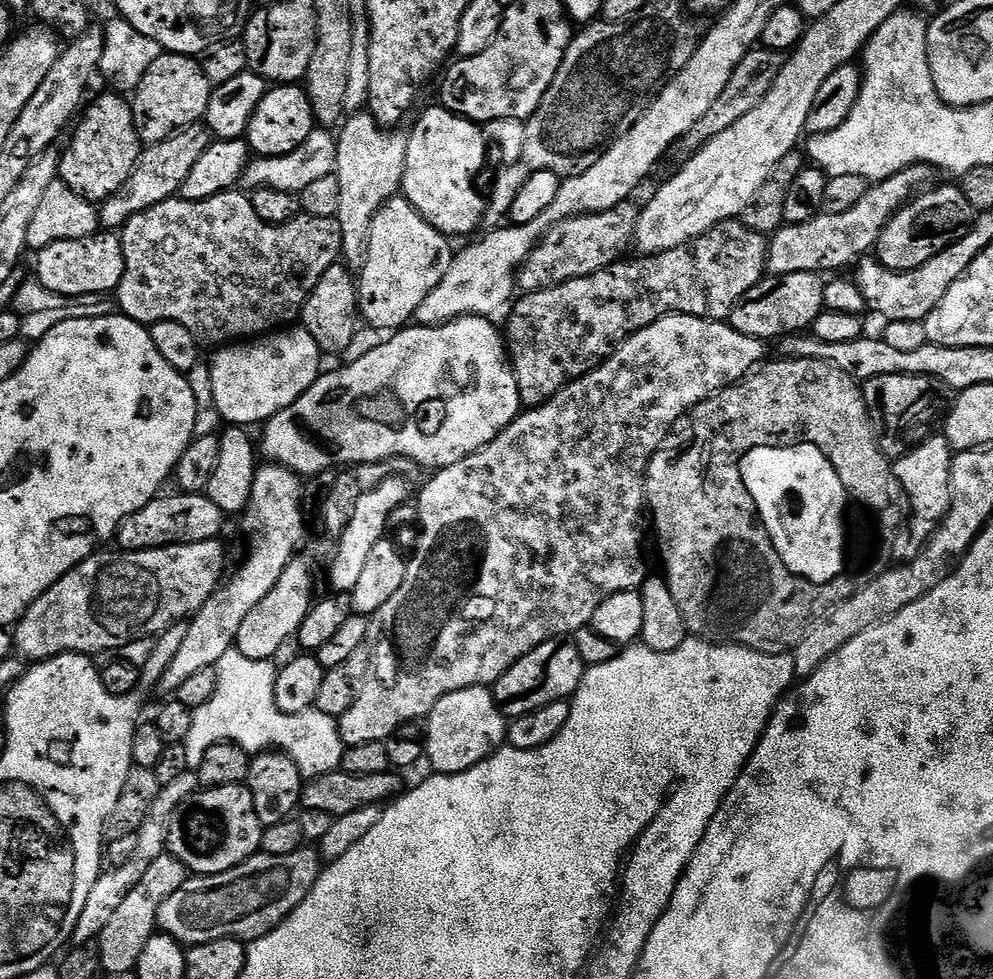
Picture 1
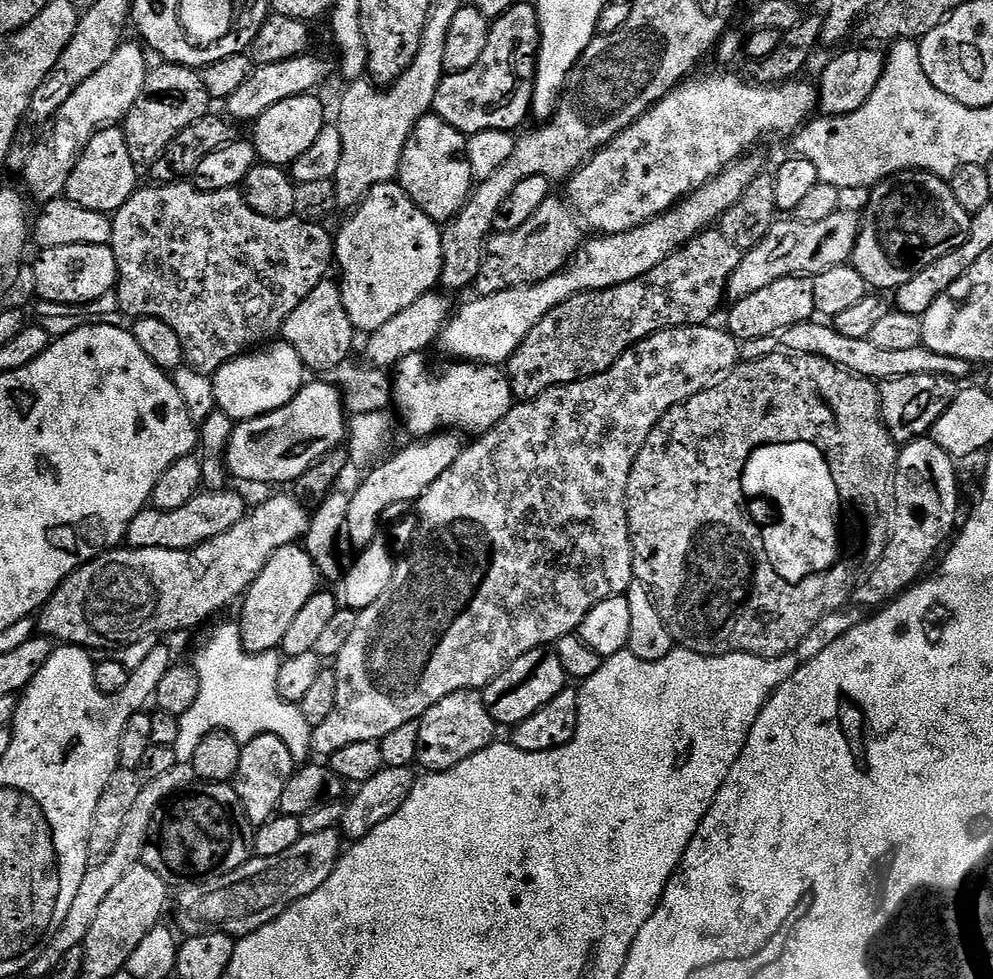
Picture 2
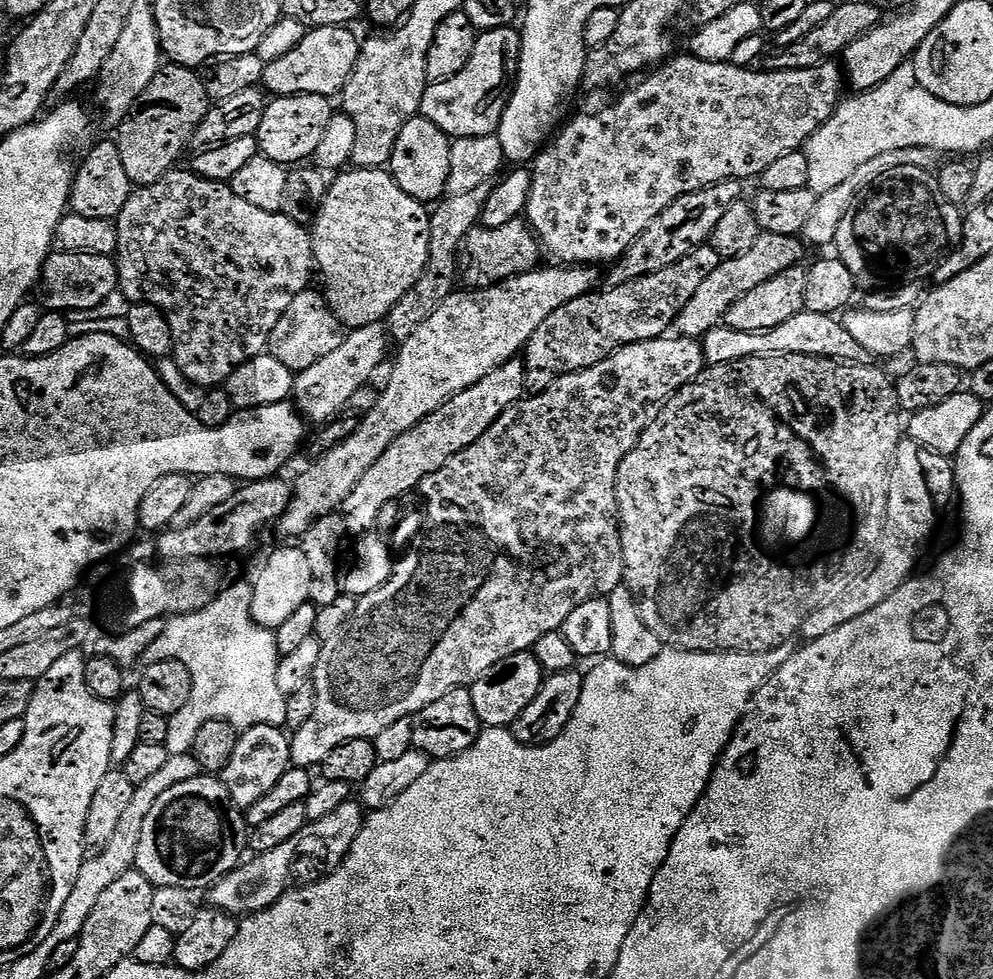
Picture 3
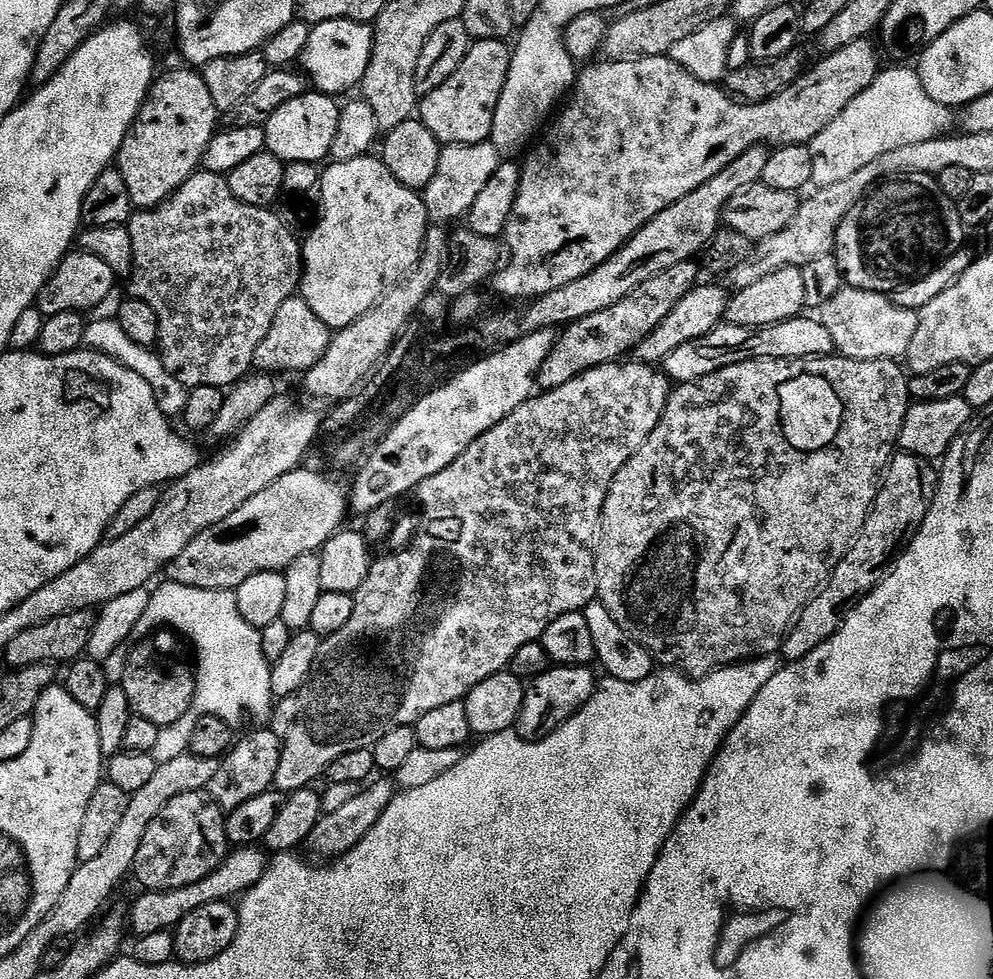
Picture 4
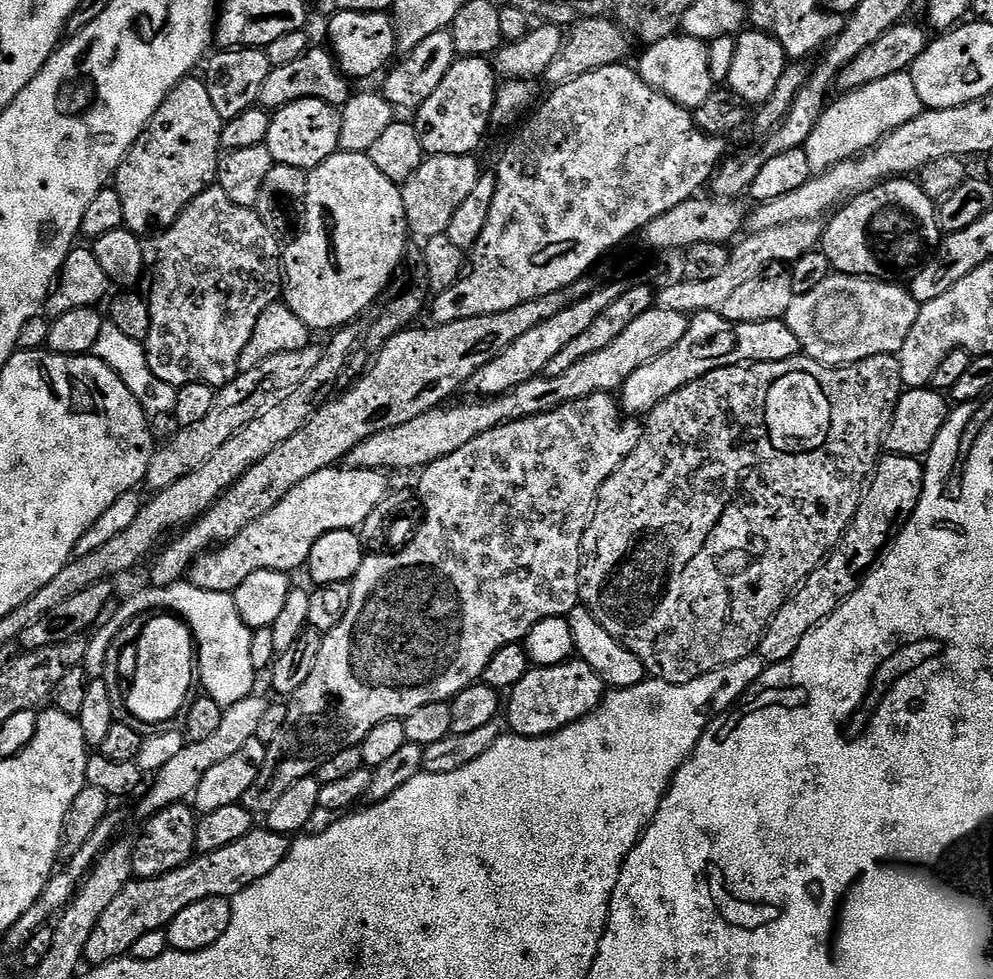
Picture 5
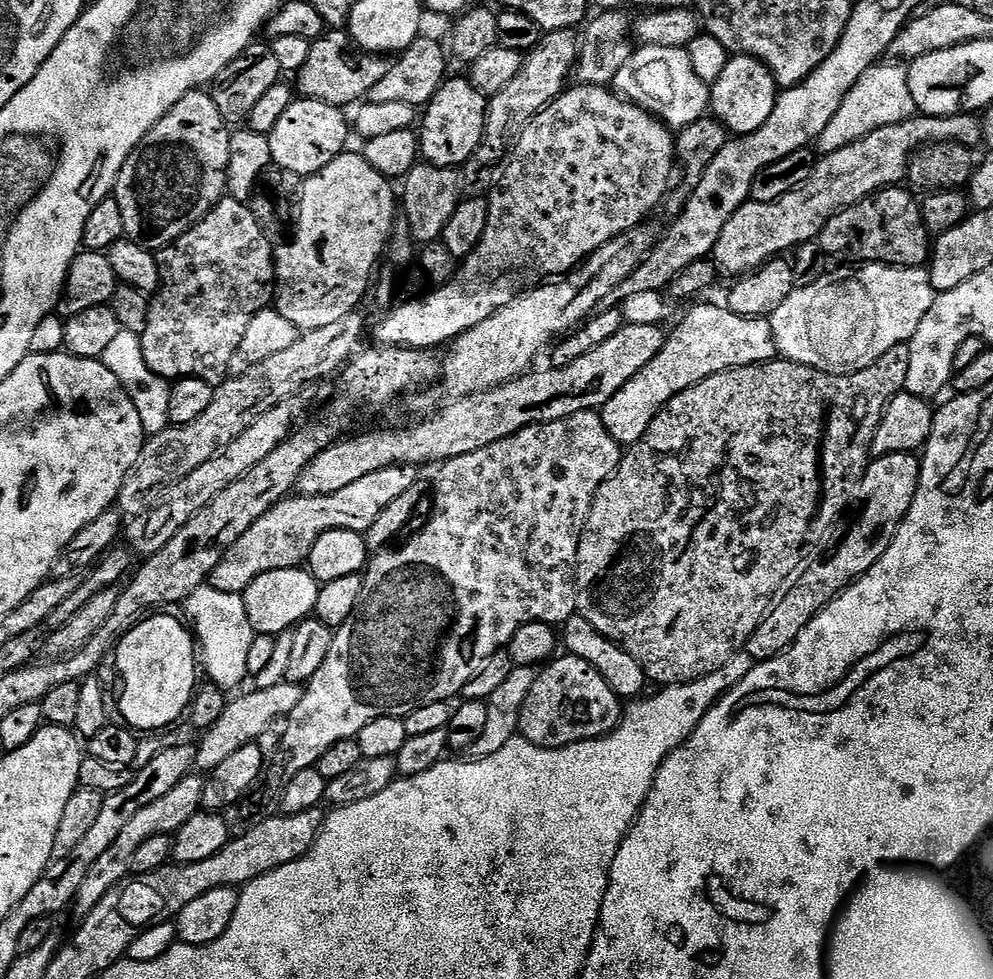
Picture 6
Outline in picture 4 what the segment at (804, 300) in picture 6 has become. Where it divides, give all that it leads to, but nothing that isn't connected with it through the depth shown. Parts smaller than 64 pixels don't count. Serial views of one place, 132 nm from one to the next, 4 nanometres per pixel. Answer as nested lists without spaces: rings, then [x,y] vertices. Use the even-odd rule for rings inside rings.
[[[846,286],[822,308],[826,330],[830,330],[835,351],[848,359],[890,359],[907,357],[914,330],[918,330],[917,313],[898,306],[885,293]]]

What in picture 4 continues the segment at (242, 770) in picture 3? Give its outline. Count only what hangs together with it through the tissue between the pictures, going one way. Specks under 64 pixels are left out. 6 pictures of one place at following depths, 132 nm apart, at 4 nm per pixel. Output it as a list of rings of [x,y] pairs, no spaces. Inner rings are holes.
[[[268,726],[248,730],[244,737],[237,739],[220,760],[214,779],[206,789],[209,796],[225,813],[234,811],[242,802],[258,798],[258,794],[269,791],[275,785],[278,762],[282,762],[282,740],[272,733]]]

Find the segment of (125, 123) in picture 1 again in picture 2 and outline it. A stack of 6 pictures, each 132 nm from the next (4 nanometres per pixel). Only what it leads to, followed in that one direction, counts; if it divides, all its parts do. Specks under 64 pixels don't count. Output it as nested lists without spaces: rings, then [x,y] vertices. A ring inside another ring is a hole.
[[[123,127],[104,128],[90,138],[90,146],[86,146],[86,150],[80,154],[74,174],[70,174],[70,182],[66,182],[64,196],[70,202],[78,202],[78,206],[86,206],[86,210],[114,214],[126,206],[128,199],[136,192],[136,172],[138,165],[130,158]]]

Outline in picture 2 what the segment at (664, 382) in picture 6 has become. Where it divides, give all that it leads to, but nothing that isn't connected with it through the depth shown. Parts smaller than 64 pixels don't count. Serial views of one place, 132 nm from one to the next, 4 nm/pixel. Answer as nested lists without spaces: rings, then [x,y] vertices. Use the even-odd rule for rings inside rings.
[[[815,319],[807,320],[801,324],[790,326],[781,332],[770,334],[766,338],[754,338],[743,341],[742,356],[744,360],[757,360],[763,356],[768,356],[771,352],[800,353],[802,355],[821,356],[830,362],[845,368],[848,372],[856,376],[864,376],[868,380],[883,382],[902,378],[903,376],[917,376],[926,374],[927,376],[949,376],[957,382],[963,380],[971,374],[974,364],[971,360],[962,358],[952,358],[946,354],[934,354],[929,348],[918,347],[914,350],[882,350],[882,346],[874,346],[872,339],[845,338],[843,334],[838,334],[831,323],[816,324]]]

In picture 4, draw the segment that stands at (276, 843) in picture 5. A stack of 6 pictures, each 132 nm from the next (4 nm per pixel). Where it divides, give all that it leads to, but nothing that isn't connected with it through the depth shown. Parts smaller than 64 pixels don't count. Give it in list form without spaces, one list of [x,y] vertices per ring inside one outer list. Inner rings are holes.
[[[236,846],[228,853],[228,857],[214,870],[214,874],[206,874],[202,882],[194,882],[190,886],[182,886],[165,892],[141,891],[140,897],[132,904],[132,909],[126,912],[126,924],[133,937],[139,938],[146,934],[158,934],[175,929],[177,924],[186,918],[198,906],[206,906],[210,902],[229,902],[243,897],[268,872],[270,856],[267,851],[256,846]]]

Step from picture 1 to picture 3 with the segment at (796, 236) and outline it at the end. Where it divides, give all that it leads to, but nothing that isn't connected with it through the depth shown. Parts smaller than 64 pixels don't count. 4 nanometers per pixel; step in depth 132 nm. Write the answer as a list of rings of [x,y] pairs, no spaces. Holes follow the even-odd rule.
[[[761,232],[758,242],[754,242],[754,250],[749,250],[748,253],[733,260],[720,261],[714,274],[710,274],[710,278],[702,282],[702,286],[698,288],[698,294],[694,294],[694,298],[680,312],[674,325],[675,331],[680,331],[677,333],[684,338],[702,338],[710,330],[721,327],[730,306],[734,306],[734,302],[750,294],[754,286],[762,286],[762,282],[797,267],[804,256],[803,247],[805,248],[805,245],[795,236]]]

